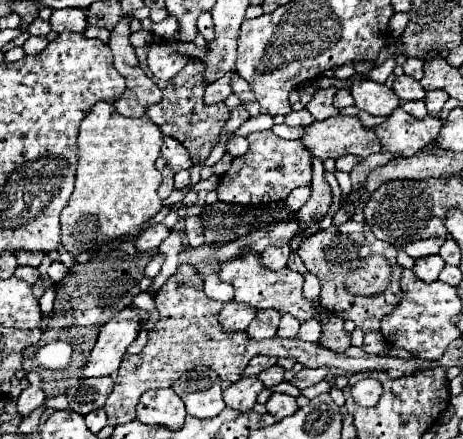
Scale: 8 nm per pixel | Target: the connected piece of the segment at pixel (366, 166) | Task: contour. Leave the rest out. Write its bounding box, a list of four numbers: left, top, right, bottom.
[350,151,399,189]

